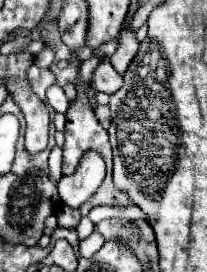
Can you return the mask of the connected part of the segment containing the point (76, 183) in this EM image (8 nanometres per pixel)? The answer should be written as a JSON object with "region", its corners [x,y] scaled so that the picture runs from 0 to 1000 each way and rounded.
{"region":[[[415,559],[367,640],[300,647],[280,669],[280,713],[300,750],[382,765],[498,669],[512,607],[473,559]]]}

